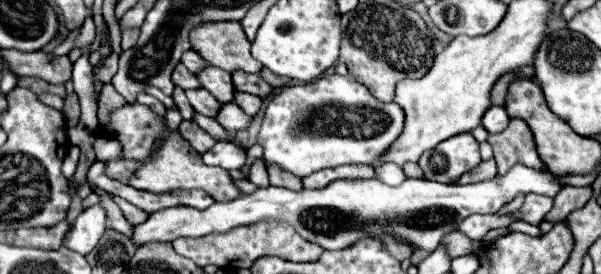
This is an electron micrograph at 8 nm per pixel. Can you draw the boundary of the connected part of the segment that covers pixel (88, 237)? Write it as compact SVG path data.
M101 204L85 208L77 216L77 220L67 236L67 242L65 242L67 248L71 248L83 256L89 254L105 232L105 220L107 220L107 212L103 212Z

